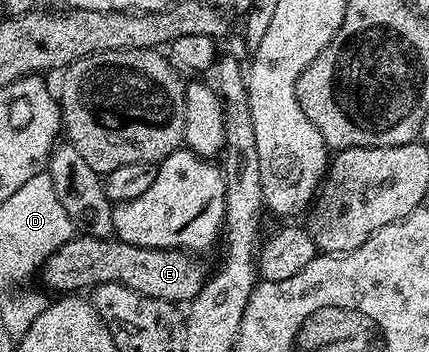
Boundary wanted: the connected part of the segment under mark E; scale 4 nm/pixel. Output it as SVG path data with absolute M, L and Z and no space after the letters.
M76 236L45 260L41 279L49 289L60 290L58 293L63 296L101 284L121 284L133 292L141 292L141 296L187 304L197 296L197 292L201 292L209 277L209 270L195 258L198 257L185 250L153 250L121 242L114 237Z

